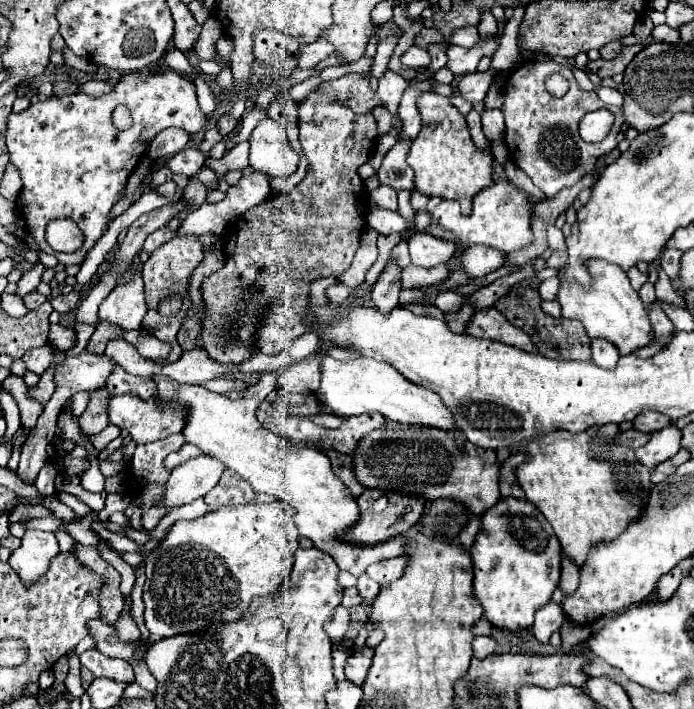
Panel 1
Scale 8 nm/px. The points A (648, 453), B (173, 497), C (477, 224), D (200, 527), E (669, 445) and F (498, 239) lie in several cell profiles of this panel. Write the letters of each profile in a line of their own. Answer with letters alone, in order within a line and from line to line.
A E
B
C F
D

